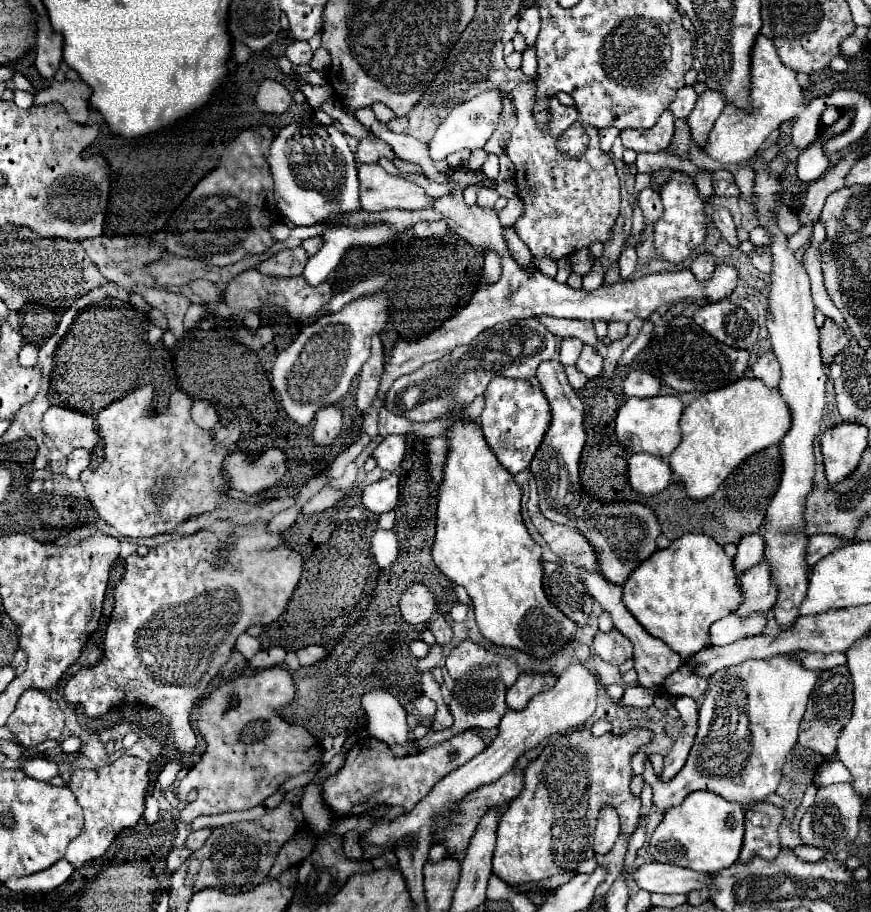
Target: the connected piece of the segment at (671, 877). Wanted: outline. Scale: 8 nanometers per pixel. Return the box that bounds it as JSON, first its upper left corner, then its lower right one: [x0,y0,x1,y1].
[632,861,708,893]

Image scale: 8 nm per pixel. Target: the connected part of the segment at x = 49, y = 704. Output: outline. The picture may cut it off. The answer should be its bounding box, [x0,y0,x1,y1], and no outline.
[6,689,64,747]

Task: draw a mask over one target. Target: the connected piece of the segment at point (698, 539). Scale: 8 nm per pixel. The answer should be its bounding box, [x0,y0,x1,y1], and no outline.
[622,533,742,661]

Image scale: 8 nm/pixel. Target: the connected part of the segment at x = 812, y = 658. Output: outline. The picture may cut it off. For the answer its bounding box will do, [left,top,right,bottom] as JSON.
[796,653,846,669]

